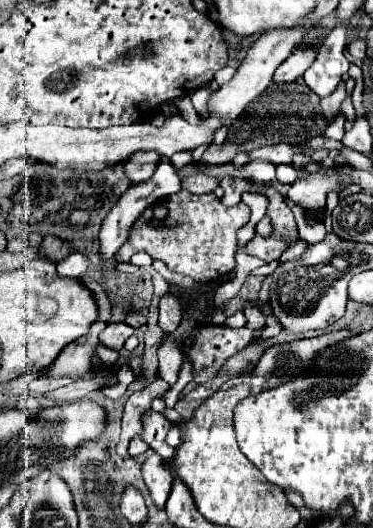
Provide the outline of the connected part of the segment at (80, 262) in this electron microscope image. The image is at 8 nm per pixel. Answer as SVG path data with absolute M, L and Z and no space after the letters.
M72 253L64 261L56 263L58 277L72 277L72 279L76 279L82 273L86 273L86 269L88 269L88 259L82 253Z

